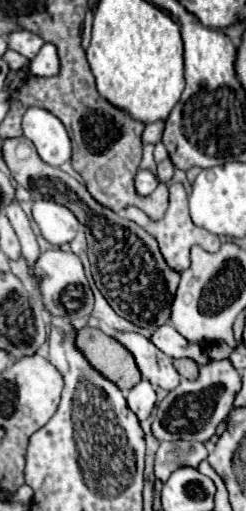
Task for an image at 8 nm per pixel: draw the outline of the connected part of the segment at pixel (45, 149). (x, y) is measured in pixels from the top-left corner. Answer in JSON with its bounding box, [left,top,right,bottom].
[23,107,71,167]

